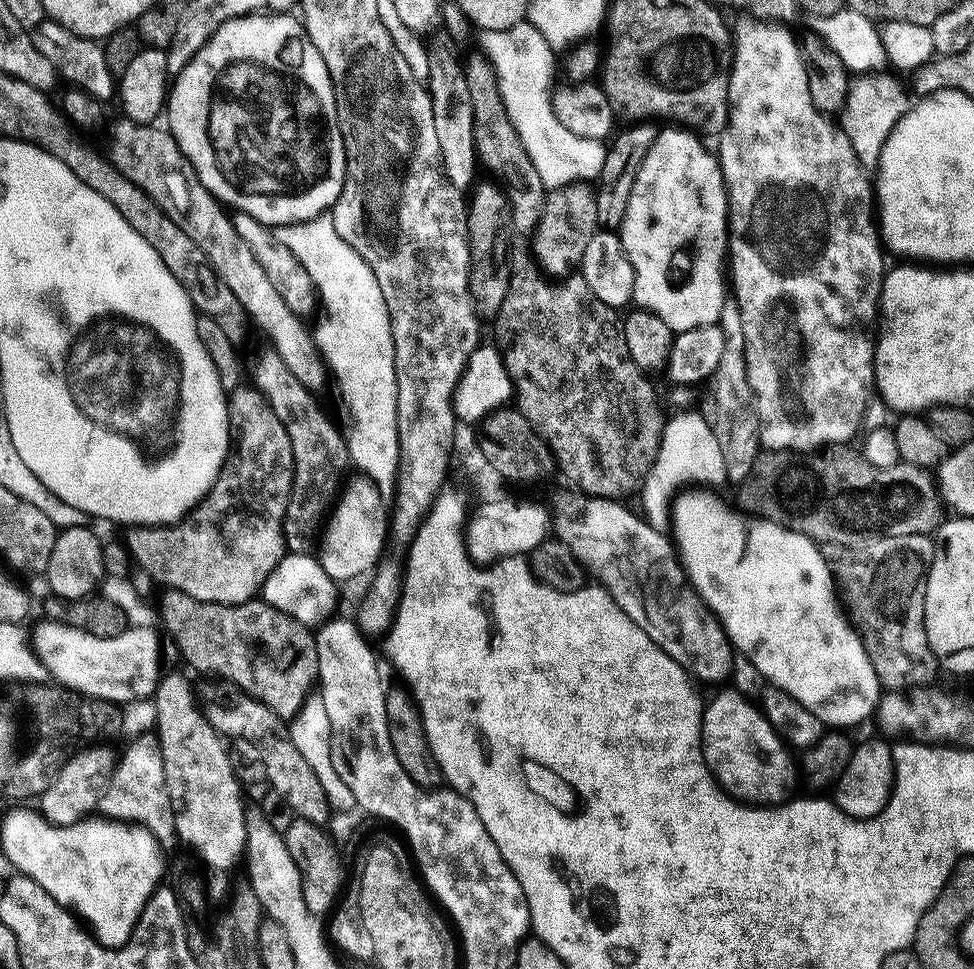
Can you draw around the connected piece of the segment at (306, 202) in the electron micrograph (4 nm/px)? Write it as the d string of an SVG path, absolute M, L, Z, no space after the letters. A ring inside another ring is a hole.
M253 14L239 16L220 24L218 30L214 30L214 34L206 42L206 46L202 46L202 50L198 50L198 54L194 54L194 58L190 58L188 65L171 81L166 101L166 116L167 114L167 131L171 132L184 157L194 166L202 186L206 186L206 190L210 190L210 194L221 204L236 212L250 214L260 224L279 226L312 220L315 216L325 215L340 197L348 159L338 126L336 99L330 74L326 70L326 62L322 62L322 54L318 54L314 42L310 42L303 23L297 17L295 20L292 14Z

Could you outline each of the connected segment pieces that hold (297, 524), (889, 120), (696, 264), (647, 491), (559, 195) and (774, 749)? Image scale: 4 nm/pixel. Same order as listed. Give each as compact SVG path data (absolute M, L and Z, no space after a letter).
M268 350L257 358L252 368L251 383L270 402L274 414L278 414L278 422L286 426L292 447L292 489L284 515L285 549L311 553L317 547L322 529L338 499L345 479L344 471L350 468L349 443L345 433L336 429L335 422L312 397L315 396L313 389L304 386L294 376L290 366L275 350Z
M879 71L853 79L848 86L844 111L838 118L839 127L844 129L846 138L850 138L850 146L854 146L854 154L858 154L858 162L865 170L879 169L882 146L886 146L886 138L890 138L894 126L898 126L910 107L906 88L904 93L903 86L885 74Z
M684 126L661 127L654 138L654 146L642 158L642 166L638 166L638 174L634 182L634 190L630 194L630 206L626 206L626 218L618 229L620 241L626 250L626 258L630 258L630 266L634 266L634 294L633 301L639 307L652 311L670 326L670 330L675 334L685 332L698 326L707 324L719 324L720 315L726 301L726 261L728 260L728 186L724 181L724 172L720 168L720 161L717 153L712 152L699 140L701 137L695 131L689 130Z
M680 412L664 426L662 442L648 475L642 481L644 492L643 515L656 522L659 516L669 513L674 497L689 486L714 486L725 483L726 462L722 462L722 446L714 438L714 430L705 422L703 415L696 412Z
M577 182L567 184L561 188L553 188L544 197L544 209L540 215L540 221L536 223L532 236L532 252L536 255L535 263L541 269L545 268L555 278L564 278L573 270L579 269L582 262L582 254L586 254L586 246L590 238L598 231L598 206L596 205L595 191L587 183Z
M729 690L729 692L720 692L716 697L711 701L710 699L704 705L704 725L702 726L702 730L700 731L700 746L704 750L704 761L706 762L706 766L708 769L712 771L712 777L718 781L720 787L724 789L725 792L728 793L729 796L741 801L747 802L753 806L780 806L785 803L789 799L790 794L788 792L792 792L796 788L796 772L798 776L798 764L792 761L793 753L790 751L789 745L785 743L782 739L779 732L776 731L776 728L770 721L766 719L763 714L763 711L755 703L752 704L747 695L743 692L738 692L735 690Z

